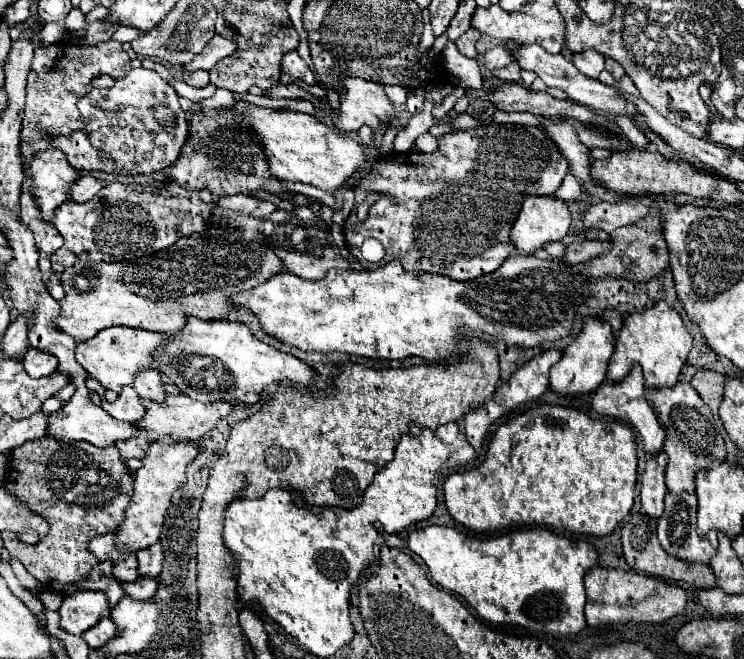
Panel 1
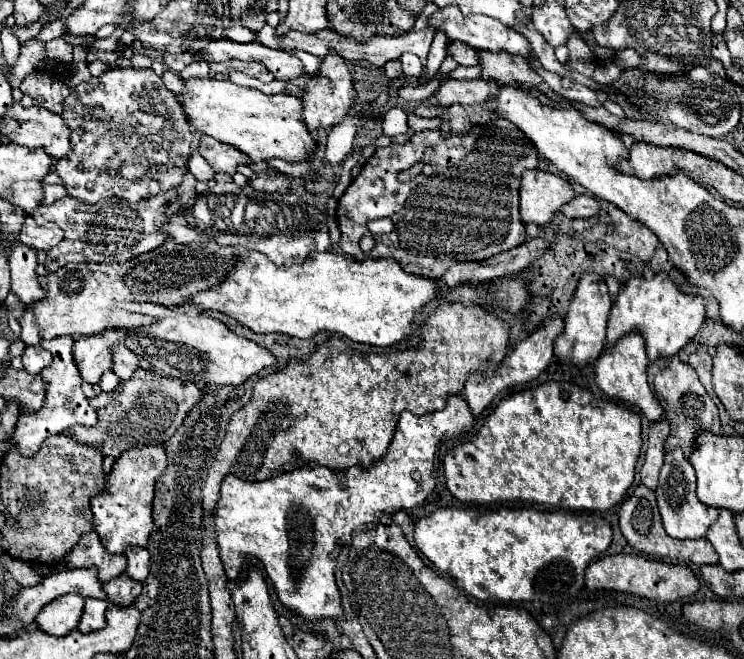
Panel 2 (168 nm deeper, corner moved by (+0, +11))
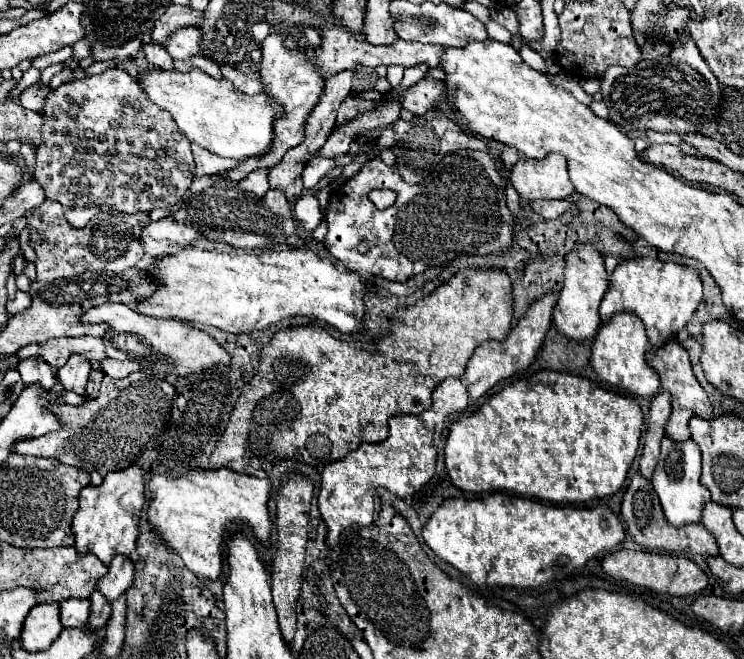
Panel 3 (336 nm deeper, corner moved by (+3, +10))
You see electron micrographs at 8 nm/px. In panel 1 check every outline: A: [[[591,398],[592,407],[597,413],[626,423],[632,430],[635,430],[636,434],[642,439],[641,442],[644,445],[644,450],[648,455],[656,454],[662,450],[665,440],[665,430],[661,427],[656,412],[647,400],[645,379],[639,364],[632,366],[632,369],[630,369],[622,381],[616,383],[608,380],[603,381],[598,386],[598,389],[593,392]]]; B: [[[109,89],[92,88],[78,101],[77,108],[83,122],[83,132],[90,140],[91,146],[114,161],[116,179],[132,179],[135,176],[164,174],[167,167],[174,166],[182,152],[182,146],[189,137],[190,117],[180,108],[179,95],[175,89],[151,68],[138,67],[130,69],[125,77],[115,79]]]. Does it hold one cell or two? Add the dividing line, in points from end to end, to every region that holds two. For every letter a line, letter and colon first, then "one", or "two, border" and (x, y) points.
A: one
B: one

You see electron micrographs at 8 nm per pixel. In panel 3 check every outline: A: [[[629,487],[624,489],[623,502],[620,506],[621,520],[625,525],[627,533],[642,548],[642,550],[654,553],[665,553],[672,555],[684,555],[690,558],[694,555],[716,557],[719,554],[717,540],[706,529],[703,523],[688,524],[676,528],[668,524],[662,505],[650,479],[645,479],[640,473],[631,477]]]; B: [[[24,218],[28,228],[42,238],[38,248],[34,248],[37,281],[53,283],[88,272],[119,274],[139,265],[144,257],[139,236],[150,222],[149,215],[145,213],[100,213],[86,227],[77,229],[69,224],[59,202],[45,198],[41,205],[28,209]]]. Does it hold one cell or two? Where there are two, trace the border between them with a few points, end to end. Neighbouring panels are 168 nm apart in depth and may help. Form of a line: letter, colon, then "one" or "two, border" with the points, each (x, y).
A: one
B: one

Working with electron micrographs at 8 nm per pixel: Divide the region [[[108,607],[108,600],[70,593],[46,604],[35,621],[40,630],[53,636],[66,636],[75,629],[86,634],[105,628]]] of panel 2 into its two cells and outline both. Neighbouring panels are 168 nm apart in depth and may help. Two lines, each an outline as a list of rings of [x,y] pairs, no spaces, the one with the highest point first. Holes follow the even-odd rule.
[[[77,593],[59,596],[40,610],[35,621],[40,630],[47,634],[62,637],[77,629],[82,618],[86,597]]]
[[[86,598],[83,605],[82,618],[77,624],[77,629],[86,634],[105,628],[106,609],[109,607],[108,600],[97,600],[97,598]]]

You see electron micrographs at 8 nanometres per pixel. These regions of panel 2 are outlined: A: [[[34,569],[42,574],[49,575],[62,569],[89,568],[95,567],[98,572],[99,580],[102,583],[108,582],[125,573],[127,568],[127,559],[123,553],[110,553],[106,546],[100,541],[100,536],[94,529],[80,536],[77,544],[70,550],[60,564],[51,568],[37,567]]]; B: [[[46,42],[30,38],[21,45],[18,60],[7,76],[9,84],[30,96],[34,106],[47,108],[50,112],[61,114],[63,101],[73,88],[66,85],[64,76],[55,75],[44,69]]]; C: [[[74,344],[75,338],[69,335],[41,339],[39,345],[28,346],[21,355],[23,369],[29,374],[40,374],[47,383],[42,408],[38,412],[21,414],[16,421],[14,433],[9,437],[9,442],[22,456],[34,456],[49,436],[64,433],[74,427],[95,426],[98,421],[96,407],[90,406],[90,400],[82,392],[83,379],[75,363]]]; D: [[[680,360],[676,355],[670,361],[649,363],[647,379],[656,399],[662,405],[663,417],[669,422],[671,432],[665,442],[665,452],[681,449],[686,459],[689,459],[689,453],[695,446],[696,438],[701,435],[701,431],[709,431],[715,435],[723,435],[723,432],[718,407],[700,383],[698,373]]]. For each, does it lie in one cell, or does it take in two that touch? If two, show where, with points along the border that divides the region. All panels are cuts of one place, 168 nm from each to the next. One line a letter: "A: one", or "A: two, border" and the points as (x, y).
A: one
B: two, border (43, 68), (31, 71), (19, 83), (19, 87)
C: two, border (38, 345), (51, 353), (50, 363), (40, 373)
D: one

